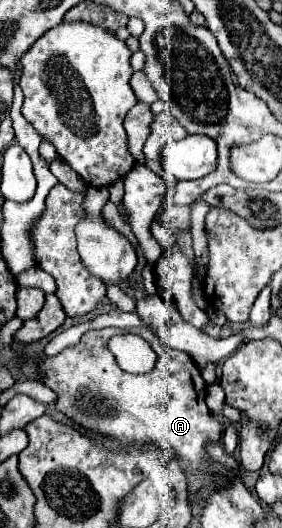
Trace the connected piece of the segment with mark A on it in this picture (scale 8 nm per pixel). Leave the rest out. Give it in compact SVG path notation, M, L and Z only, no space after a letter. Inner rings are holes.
M116 328L90 330L76 346L62 350L54 358L46 358L40 370L46 370L44 384L58 394L56 408L70 416L76 426L118 438L124 446L152 442L162 450L174 448L176 458L182 460L186 470L208 466L204 444L220 440L222 426L204 398L198 398L196 388L204 386L198 366L186 352L174 348L170 352L148 328L136 328L134 332L146 338L158 354L150 374L128 374L120 370L114 354L106 348L106 342L118 334Z

